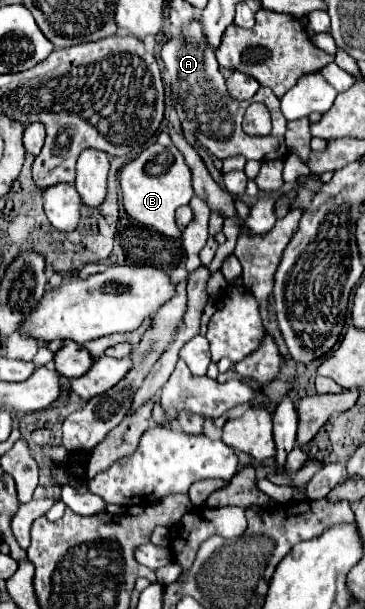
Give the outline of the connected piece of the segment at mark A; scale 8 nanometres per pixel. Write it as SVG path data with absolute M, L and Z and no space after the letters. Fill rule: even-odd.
M196 20L188 28L180 30L180 36L174 36L172 40L168 40L164 44L162 60L164 60L166 72L170 76L170 86L172 86L172 94L178 104L178 110L182 110L186 114L188 124L192 122L198 142L204 144L216 158L226 160L230 156L244 156L246 160L258 160L258 162L284 158L282 142L284 142L286 118L280 112L280 100L268 88L260 88L254 94L254 98L248 100L248 104L264 102L268 106L268 110L272 110L272 124L274 124L274 130L268 136L248 136L242 130L242 118L244 118L248 104L236 102L228 96L224 78L218 70L214 50L206 44L200 24Z

